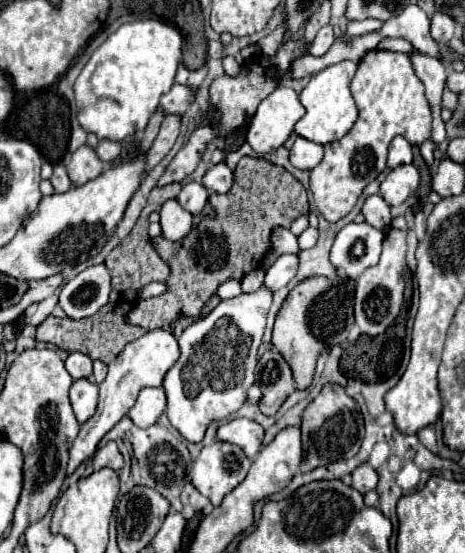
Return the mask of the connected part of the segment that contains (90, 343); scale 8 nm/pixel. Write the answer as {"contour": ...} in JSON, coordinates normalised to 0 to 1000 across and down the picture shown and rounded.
{"contour":[[[368,331],[359,338],[333,338],[320,353],[320,363],[312,371],[312,378],[303,382],[303,392],[295,396],[286,418],[230,461],[226,468],[226,483],[234,486],[239,494],[239,537],[234,537],[234,548],[213,559],[213,566],[204,566],[204,573],[187,573],[187,577],[148,577],[148,573],[135,573],[135,577],[123,577],[123,573],[101,573],[84,591],[80,591],[80,617],[92,617],[92,620],[114,620],[123,624],[127,631],[144,635],[144,638],[157,638],[157,635],[174,635],[183,642],[191,642],[196,649],[213,649],[213,653],[226,653],[234,656],[239,649],[247,649],[265,627],[290,613],[299,613],[312,599],[282,588],[273,580],[273,570],[277,562],[290,555],[290,548],[299,544],[299,523],[329,512],[329,508],[359,508],[363,501],[363,479],[338,461],[329,439],[325,439],[325,429],[316,421],[320,414],[320,389],[329,382],[342,382],[346,371],[359,363],[359,360],[376,360],[389,345],[389,335],[385,331]]]}

